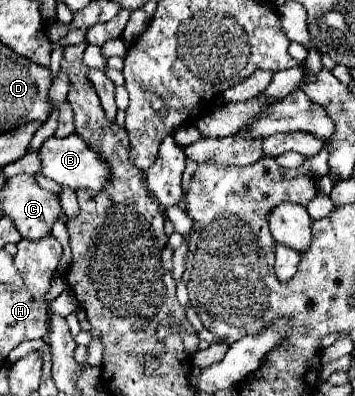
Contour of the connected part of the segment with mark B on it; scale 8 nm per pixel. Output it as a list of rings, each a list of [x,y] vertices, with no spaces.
[[[75,133],[63,139],[57,137],[49,137],[47,141],[43,141],[43,145],[39,147],[39,161],[41,161],[41,175],[53,179],[59,185],[65,185],[73,191],[77,189],[91,189],[91,191],[99,191],[105,187],[105,181],[109,177],[109,165],[107,161],[103,161],[103,157],[99,157],[99,153],[93,153],[93,149],[89,145],[85,145],[85,141],[81,137],[77,137]]]

